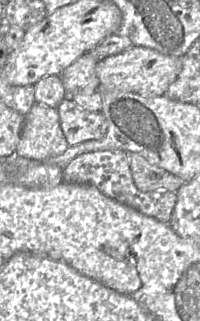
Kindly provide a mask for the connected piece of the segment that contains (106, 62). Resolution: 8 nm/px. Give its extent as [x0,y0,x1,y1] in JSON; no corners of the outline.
[96,46,182,97]

